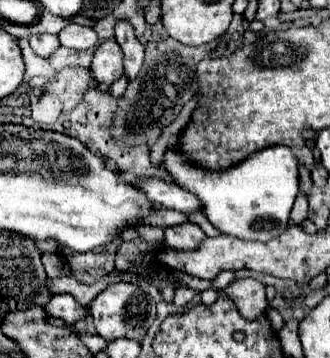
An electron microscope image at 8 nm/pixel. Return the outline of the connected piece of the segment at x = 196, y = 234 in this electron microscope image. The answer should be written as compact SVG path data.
M192 222L176 224L164 228L164 242L176 250L196 250L198 244L206 238L206 234Z

